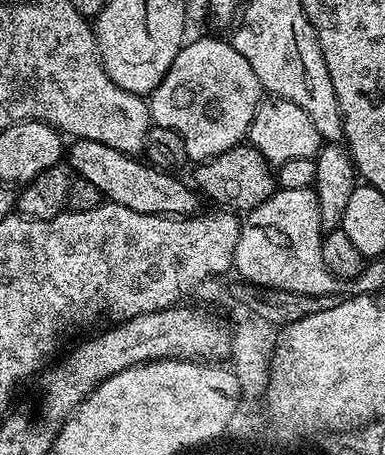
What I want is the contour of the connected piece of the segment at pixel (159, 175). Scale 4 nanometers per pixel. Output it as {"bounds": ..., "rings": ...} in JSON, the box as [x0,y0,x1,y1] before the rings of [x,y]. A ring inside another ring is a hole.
{"bounds":[67,138,198,216],"rings":[[[79,138],[72,145],[73,147],[70,150],[68,147],[67,150],[67,162],[69,158],[69,166],[74,170],[72,173],[95,184],[98,192],[108,201],[123,208],[131,208],[131,212],[144,214],[192,216],[198,213],[198,191],[188,181],[180,182],[173,175],[176,173],[158,168],[140,157],[119,152],[107,144],[99,144],[95,140]]]}

